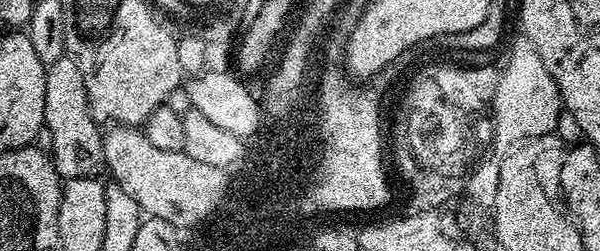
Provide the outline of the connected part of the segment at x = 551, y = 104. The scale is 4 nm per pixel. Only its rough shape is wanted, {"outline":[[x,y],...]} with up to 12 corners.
{"outline":[[515,37],[492,98],[506,147],[553,134],[562,96]]}

